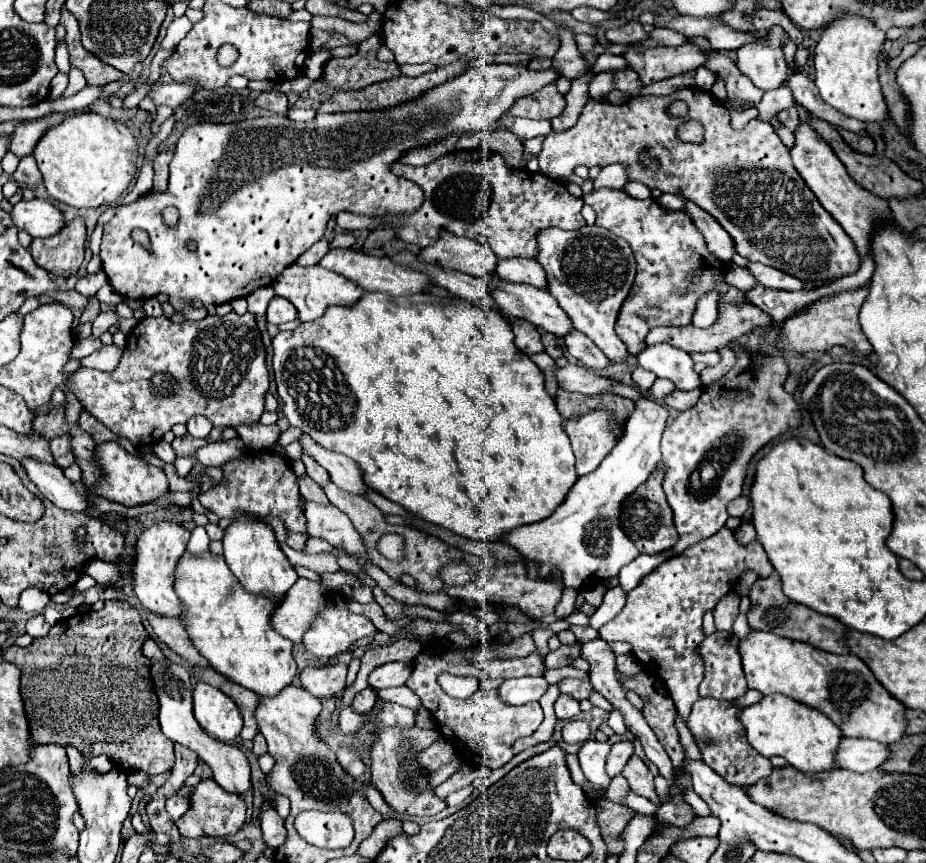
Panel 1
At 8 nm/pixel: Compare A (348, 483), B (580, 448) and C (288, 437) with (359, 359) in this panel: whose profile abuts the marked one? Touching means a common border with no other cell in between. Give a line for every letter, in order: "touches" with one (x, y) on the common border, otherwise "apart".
A: touches (338, 452)
B: touches (571, 448)
C: touches (297, 427)

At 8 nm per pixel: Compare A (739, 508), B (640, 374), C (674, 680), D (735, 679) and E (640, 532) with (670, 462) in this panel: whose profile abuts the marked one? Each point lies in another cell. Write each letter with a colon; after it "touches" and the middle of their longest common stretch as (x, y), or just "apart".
A: touches (729, 502)
B: apart
C: touches (673, 556)
D: apart
E: touches (672, 519)

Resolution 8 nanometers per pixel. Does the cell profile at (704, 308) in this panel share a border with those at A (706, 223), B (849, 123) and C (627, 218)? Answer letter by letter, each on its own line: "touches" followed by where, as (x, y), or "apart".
A: apart
B: apart
C: touches (701, 298)

